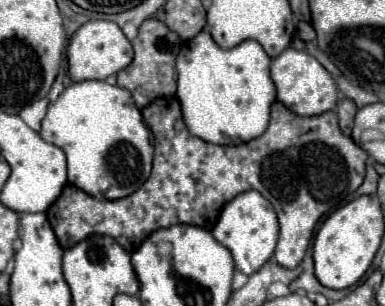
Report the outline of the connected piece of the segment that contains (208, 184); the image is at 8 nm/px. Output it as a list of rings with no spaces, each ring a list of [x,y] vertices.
[[[161,97],[149,103],[145,109],[141,109],[145,123],[149,125],[155,141],[155,159],[153,159],[153,171],[151,177],[129,197],[109,201],[109,199],[95,199],[89,193],[77,189],[75,185],[67,185],[61,193],[61,197],[51,205],[47,211],[49,223],[59,239],[59,245],[63,249],[69,249],[83,241],[89,235],[109,235],[113,237],[125,251],[133,253],[145,237],[149,237],[153,231],[171,227],[177,223],[187,223],[187,225],[197,225],[203,229],[213,229],[221,209],[225,203],[229,203],[237,193],[245,193],[249,189],[259,191],[265,199],[271,201],[275,207],[275,213],[279,217],[281,233],[275,249],[275,261],[285,267],[285,269],[295,269],[309,247],[313,229],[317,221],[343,205],[351,193],[363,183],[365,179],[365,161],[367,153],[347,135],[341,133],[337,113],[327,111],[317,117],[299,117],[297,113],[289,111],[285,105],[279,101],[271,107],[271,123],[267,131],[243,145],[213,145],[207,143],[195,135],[191,135],[183,123],[181,117],[181,107],[177,97]]]

